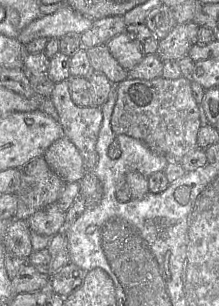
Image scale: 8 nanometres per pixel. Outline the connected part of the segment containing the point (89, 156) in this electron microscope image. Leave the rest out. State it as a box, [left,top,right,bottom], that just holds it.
[50,81,103,172]

